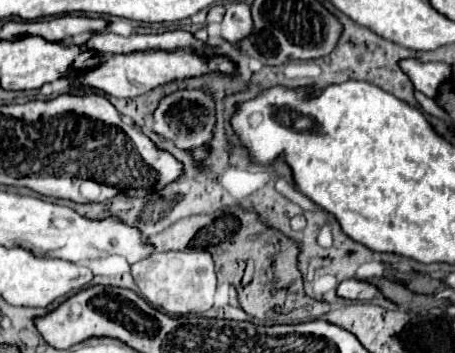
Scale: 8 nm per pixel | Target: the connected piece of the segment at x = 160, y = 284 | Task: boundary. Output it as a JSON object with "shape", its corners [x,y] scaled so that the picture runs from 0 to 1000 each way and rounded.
{"shape":[[[336,717],[288,756],[310,841],[367,892],[415,892],[455,881],[473,841],[473,751],[459,717]]]}

